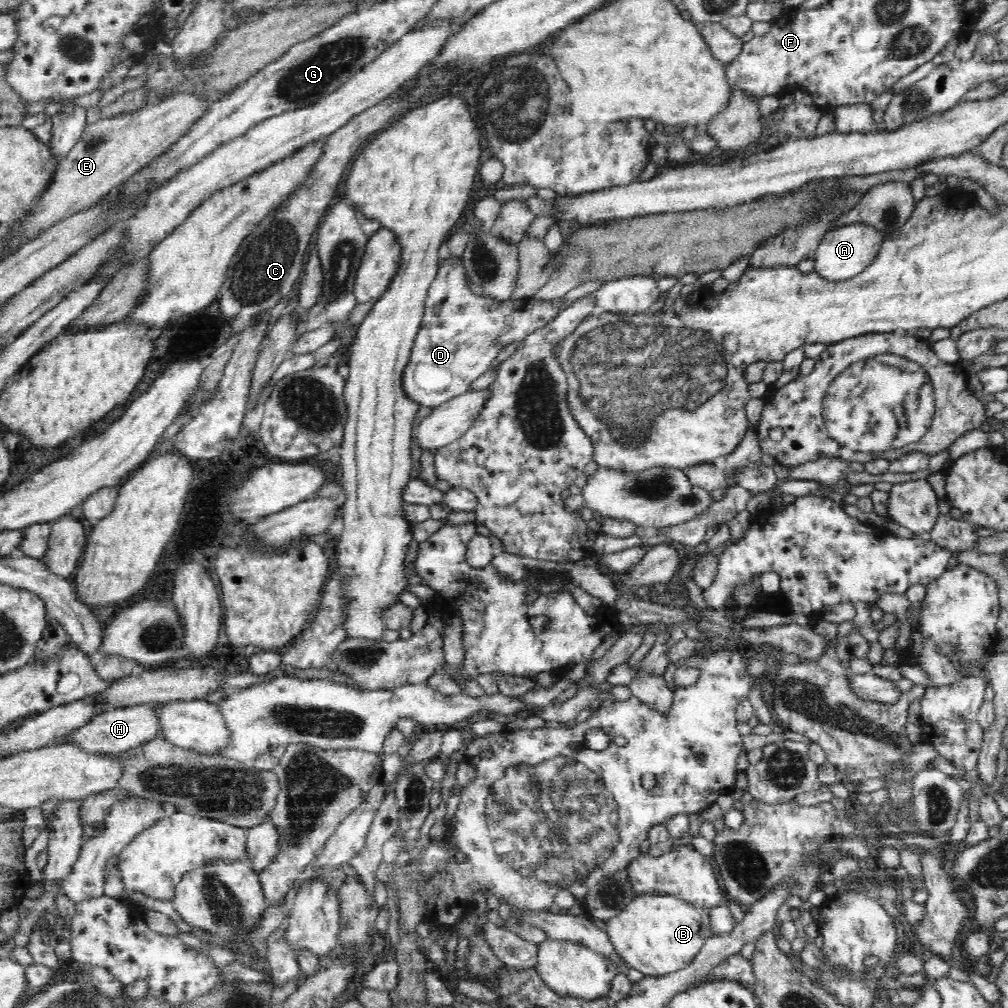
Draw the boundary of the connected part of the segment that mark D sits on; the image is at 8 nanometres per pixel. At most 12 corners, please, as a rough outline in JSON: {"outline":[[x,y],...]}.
{"outline":[[462,259],[439,264],[402,378],[434,408],[470,390],[500,350],[564,297],[475,295]]}

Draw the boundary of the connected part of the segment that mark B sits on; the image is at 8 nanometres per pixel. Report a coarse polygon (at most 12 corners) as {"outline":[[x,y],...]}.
{"outline":[[642,893],[607,923],[644,976],[682,970],[713,935],[709,910]]}

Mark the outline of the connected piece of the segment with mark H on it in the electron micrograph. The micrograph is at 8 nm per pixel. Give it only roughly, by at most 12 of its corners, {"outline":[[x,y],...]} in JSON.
{"outline":[[156,703],[110,708],[66,738],[120,755],[157,739]]}

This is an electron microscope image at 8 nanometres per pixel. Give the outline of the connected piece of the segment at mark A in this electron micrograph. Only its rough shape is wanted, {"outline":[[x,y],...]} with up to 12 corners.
{"outline":[[864,223],[824,234],[813,272],[854,278],[874,262],[885,237]]}

